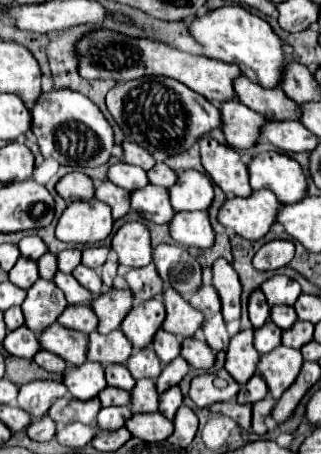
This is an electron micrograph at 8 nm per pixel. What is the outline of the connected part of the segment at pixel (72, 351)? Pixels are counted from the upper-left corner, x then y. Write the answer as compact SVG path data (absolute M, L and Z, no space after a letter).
M56 323L56 325L50 325L50 329L46 329L46 333L40 333L38 341L40 341L42 349L62 357L70 365L78 367L86 361L86 351L88 351L86 333L66 329Z

